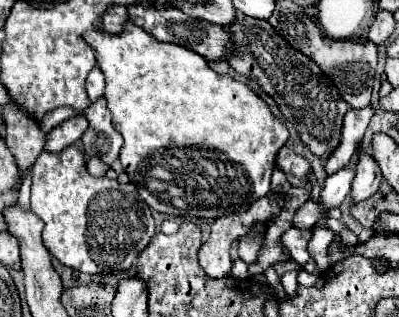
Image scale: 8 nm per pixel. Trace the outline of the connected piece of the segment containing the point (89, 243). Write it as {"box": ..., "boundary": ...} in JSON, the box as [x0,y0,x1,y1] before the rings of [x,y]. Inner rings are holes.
{"box":[31,145,155,275],"boundary":[[[69,145],[61,153],[43,151],[31,173],[31,209],[45,221],[43,245],[59,263],[87,275],[121,273],[137,263],[139,253],[155,235],[155,223],[133,183],[121,185],[115,179],[91,177],[77,145]]]}

